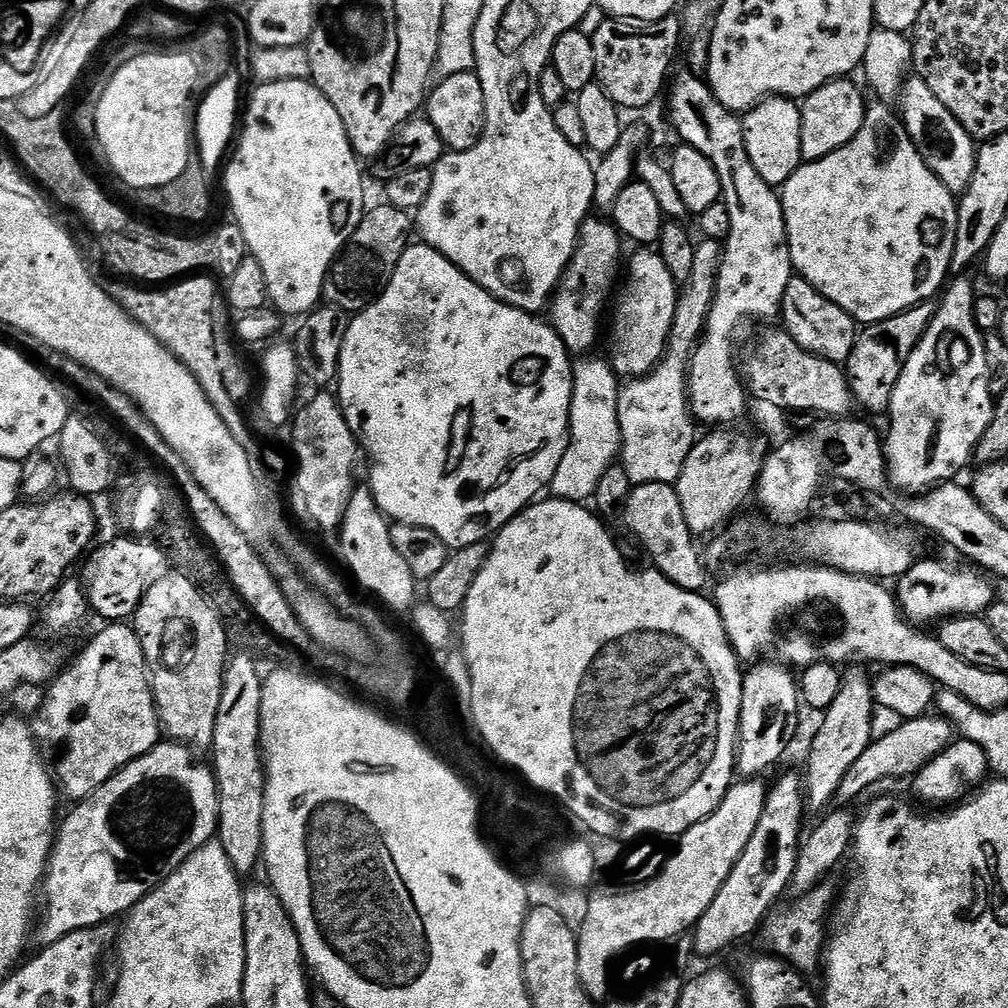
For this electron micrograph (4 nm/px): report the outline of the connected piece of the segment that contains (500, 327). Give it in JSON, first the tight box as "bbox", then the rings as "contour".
{"bbox":[338,242,573,550],"contour":[[[412,242],[405,247],[375,299],[349,319],[338,373],[340,408],[363,455],[365,452],[372,463],[368,468],[367,487],[372,489],[377,506],[389,521],[422,526],[438,534],[449,550],[485,543],[533,503],[543,493],[540,492],[543,488],[545,491],[551,485],[554,470],[558,470],[558,462],[562,462],[562,454],[566,454],[572,405],[573,357],[547,319],[497,300],[482,286],[475,284],[461,268],[451,264],[442,253],[423,242]]]}

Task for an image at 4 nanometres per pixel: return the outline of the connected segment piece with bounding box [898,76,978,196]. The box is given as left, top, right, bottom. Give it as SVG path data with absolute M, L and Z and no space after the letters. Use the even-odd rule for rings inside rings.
M917 76L909 77L905 81L898 97L899 104L898 112L904 128L926 162L926 166L953 195L963 195L976 169L978 150L974 138L962 128L954 114L931 93L926 82L922 82Z

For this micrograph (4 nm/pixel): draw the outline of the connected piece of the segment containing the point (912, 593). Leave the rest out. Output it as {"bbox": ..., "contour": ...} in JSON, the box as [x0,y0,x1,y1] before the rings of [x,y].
{"bbox":[894,559,997,626],"contour":[[[917,559],[894,588],[896,603],[899,604],[904,619],[913,626],[928,626],[924,624],[935,625],[958,616],[983,617],[997,599],[996,592],[992,589],[993,581],[975,567],[964,567],[968,568],[947,568],[940,560]]]}

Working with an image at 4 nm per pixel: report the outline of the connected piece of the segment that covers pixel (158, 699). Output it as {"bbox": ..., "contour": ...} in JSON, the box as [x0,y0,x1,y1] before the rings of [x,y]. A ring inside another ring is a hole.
{"bbox":[134,571,230,749],"contour":[[[179,571],[158,578],[142,598],[134,617],[136,637],[148,663],[152,697],[163,735],[193,749],[211,749],[230,641],[207,598]]]}

